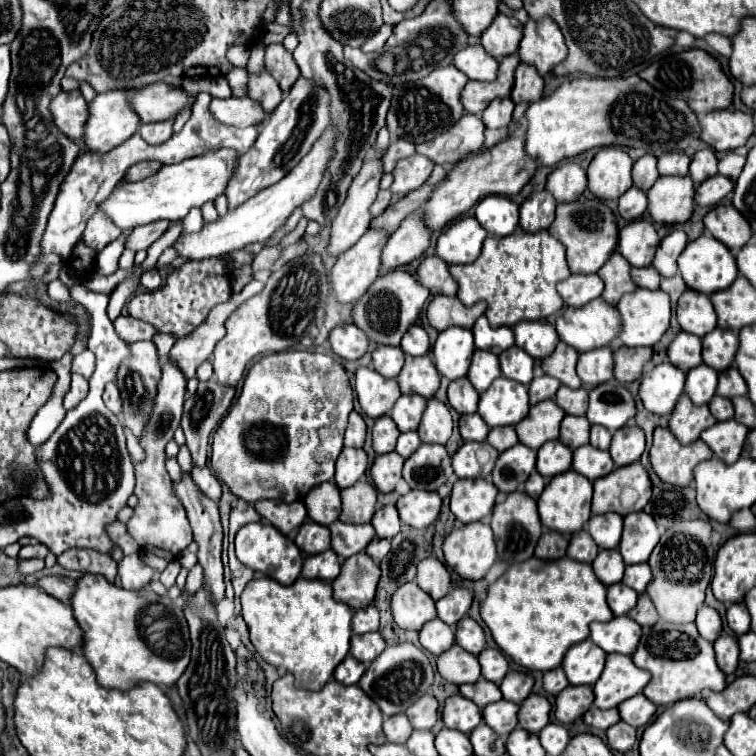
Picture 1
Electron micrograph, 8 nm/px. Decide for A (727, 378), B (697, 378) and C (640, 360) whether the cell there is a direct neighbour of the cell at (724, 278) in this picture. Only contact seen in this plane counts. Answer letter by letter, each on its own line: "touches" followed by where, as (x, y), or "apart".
A: apart
B: apart
C: apart

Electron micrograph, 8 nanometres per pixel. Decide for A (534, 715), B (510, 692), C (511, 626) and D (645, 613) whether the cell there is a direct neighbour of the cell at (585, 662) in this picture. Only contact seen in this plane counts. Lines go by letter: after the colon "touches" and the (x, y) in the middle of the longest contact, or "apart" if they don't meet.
A: apart
B: apart
C: touches (570, 647)
D: apart

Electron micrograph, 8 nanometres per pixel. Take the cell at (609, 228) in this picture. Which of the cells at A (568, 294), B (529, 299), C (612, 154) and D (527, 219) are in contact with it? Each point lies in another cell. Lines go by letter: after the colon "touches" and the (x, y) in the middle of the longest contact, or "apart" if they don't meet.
A: touches (584, 273)
B: touches (564, 247)
C: touches (599, 198)
D: touches (554, 216)

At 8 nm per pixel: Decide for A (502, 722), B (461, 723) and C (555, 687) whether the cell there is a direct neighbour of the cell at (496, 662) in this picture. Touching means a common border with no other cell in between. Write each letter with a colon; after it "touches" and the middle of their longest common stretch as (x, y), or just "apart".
A: apart
B: apart
C: apart

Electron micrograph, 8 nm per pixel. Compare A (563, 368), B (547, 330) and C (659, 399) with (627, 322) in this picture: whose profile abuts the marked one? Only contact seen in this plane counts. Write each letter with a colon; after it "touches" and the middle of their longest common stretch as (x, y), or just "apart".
A: apart
B: apart
C: apart

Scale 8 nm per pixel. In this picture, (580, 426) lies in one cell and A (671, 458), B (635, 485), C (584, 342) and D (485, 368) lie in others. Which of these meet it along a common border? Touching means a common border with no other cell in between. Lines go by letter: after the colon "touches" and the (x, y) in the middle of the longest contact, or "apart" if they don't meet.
A: apart
B: apart
C: apart
D: apart

